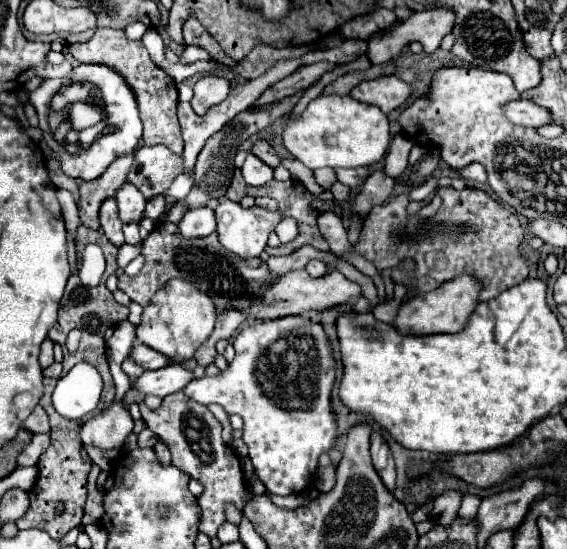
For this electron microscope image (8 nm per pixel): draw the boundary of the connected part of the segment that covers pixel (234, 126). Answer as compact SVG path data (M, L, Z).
M300 90L300 92L296 92L296 94L292 94L292 96L288 96L288 98L276 100L276 102L272 102L272 104L268 104L268 108L248 108L248 110L236 114L228 124L224 124L224 128L222 128L220 132L216 132L214 136L210 136L208 142L206 142L206 146L204 146L202 152L198 154L198 160L196 160L196 182L194 182L190 194L188 194L184 200L180 200L180 202L176 202L176 204L172 206L172 210L168 212L166 220L178 224L178 222L182 220L182 216L184 216L188 210L198 208L198 206L206 206L212 198L226 196L226 190L228 190L228 186L230 186L230 182L232 182L232 174L234 174L234 156L236 156L236 152L238 152L238 146L240 146L246 138L258 134L260 130L268 128L268 126L274 124L278 118L282 118L284 114L288 114L288 112L296 106L296 102L302 98L302 94L304 94L304 90Z

